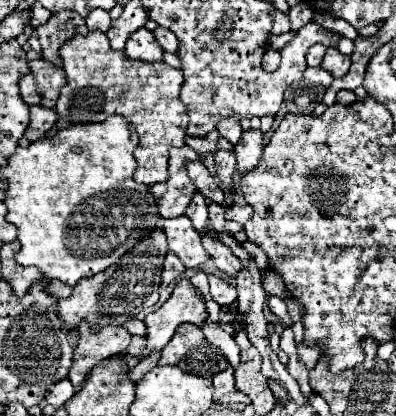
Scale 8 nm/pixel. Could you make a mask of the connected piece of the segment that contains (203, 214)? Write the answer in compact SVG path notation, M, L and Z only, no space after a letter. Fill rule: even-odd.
M196 192L192 196L192 202L188 204L186 216L192 220L196 230L202 232L206 228L206 222L208 222L208 204L204 202L204 196L200 196L200 192Z

